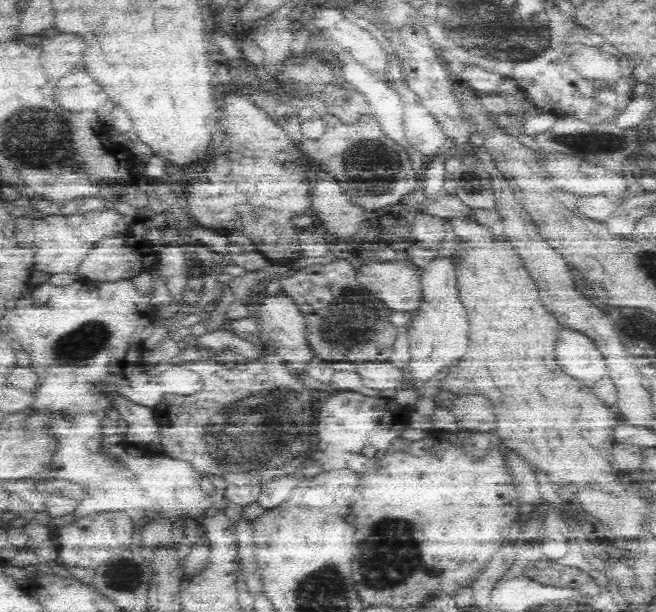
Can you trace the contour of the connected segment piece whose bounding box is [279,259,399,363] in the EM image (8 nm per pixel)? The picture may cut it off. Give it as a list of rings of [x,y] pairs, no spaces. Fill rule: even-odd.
[[[338,259],[326,265],[312,265],[308,270],[300,269],[294,276],[281,280],[279,285],[296,301],[308,320],[307,339],[318,360],[384,362],[391,357],[399,333],[388,319],[391,312],[360,286],[358,272],[349,260]],[[313,285],[326,286],[333,293],[333,301],[325,309],[312,309],[306,303],[306,295]]]

